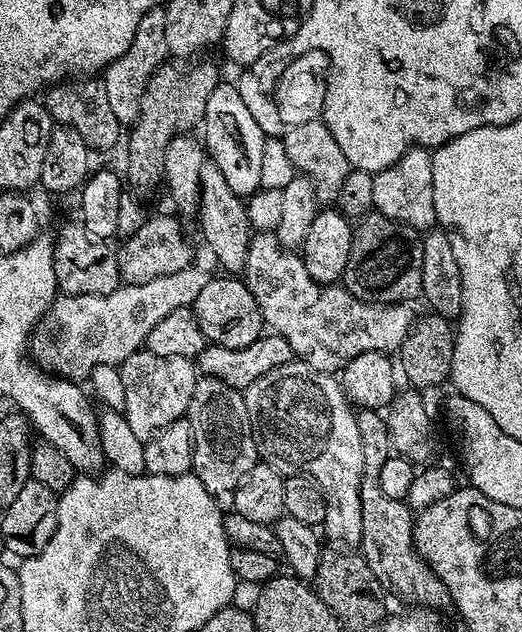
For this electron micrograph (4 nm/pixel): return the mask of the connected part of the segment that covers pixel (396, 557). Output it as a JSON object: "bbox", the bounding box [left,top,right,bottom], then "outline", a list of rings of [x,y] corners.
{"bbox":[357,408,451,610],"outline":[[[364,408],[357,413],[357,418],[358,429],[360,430],[360,450],[364,450],[364,470],[362,471],[362,482],[360,484],[360,515],[362,515],[362,520],[364,521],[364,530],[362,531],[360,553],[362,557],[367,560],[368,566],[372,568],[372,573],[374,573],[376,578],[379,580],[383,589],[390,591],[391,588],[391,590],[394,591],[400,599],[407,600],[408,603],[414,604],[410,606],[417,606],[419,609],[422,610],[442,610],[442,607],[444,607],[445,604],[449,605],[451,603],[450,591],[448,591],[448,589],[446,589],[446,587],[444,586],[444,582],[442,581],[441,577],[437,576],[436,573],[432,571],[430,565],[427,564],[425,560],[423,560],[422,555],[420,555],[420,553],[416,550],[416,546],[414,545],[414,521],[416,519],[415,513],[412,511],[410,505],[407,503],[406,500],[397,500],[396,498],[391,498],[391,496],[384,494],[383,487],[380,486],[380,470],[383,469],[384,462],[389,460],[390,456],[392,455],[390,431],[388,430],[388,426],[386,425],[386,417],[381,411],[372,408]]]}

